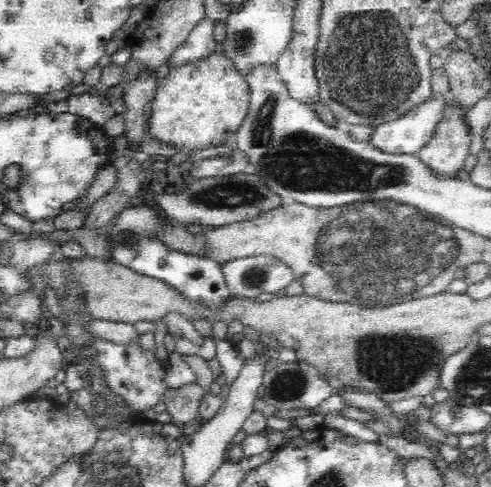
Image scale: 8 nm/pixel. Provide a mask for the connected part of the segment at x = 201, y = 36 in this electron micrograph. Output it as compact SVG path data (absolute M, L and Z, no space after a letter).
M202 18L190 31L188 37L170 54L167 59L168 69L200 61L210 53L219 53L219 44L214 40L214 25L216 19Z

